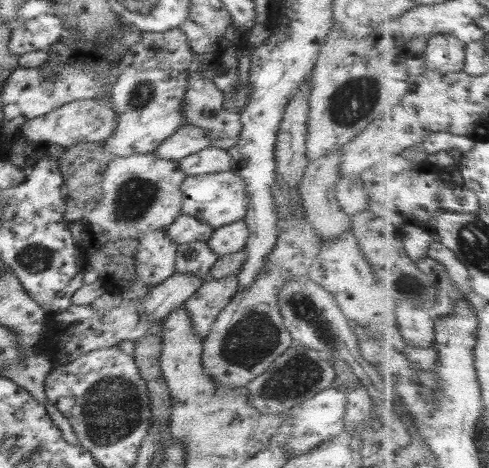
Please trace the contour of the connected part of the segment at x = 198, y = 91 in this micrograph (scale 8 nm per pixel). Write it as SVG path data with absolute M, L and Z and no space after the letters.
M200 71L193 73L188 80L188 90L185 92L183 100L183 124L194 124L194 127L206 129L208 139L210 139L211 147L220 149L230 149L238 144L240 140L240 132L242 132L242 124L240 115L235 112L227 111L224 108L225 99L221 90L216 85L202 77Z

